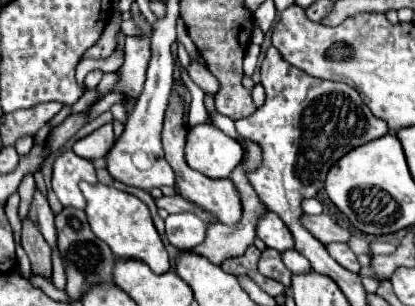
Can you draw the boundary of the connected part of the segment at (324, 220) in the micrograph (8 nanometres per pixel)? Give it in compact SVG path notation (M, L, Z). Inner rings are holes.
M303 214L299 218L299 222L317 238L321 240L323 244L329 244L329 242L347 242L349 240L349 232L337 226L327 214L319 214L319 216L309 216L309 214Z

